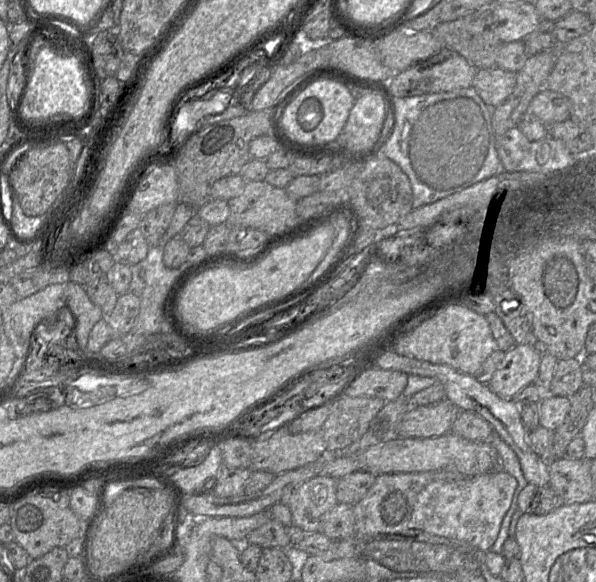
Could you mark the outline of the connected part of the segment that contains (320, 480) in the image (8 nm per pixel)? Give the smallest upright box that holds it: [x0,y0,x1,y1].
[285,475,338,533]

